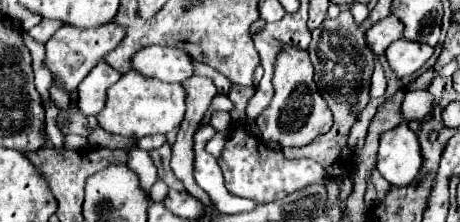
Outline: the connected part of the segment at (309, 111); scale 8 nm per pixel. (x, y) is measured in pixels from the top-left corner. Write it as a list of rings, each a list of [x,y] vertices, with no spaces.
[[[284,46],[284,50],[280,50],[280,56],[276,60],[272,82],[276,90],[274,100],[268,106],[268,110],[264,110],[264,114],[256,118],[256,126],[260,128],[264,142],[278,142],[282,148],[288,146],[300,148],[310,144],[316,136],[326,134],[332,128],[332,112],[328,110],[328,104],[318,92],[318,86],[314,82],[312,62],[306,50]]]

